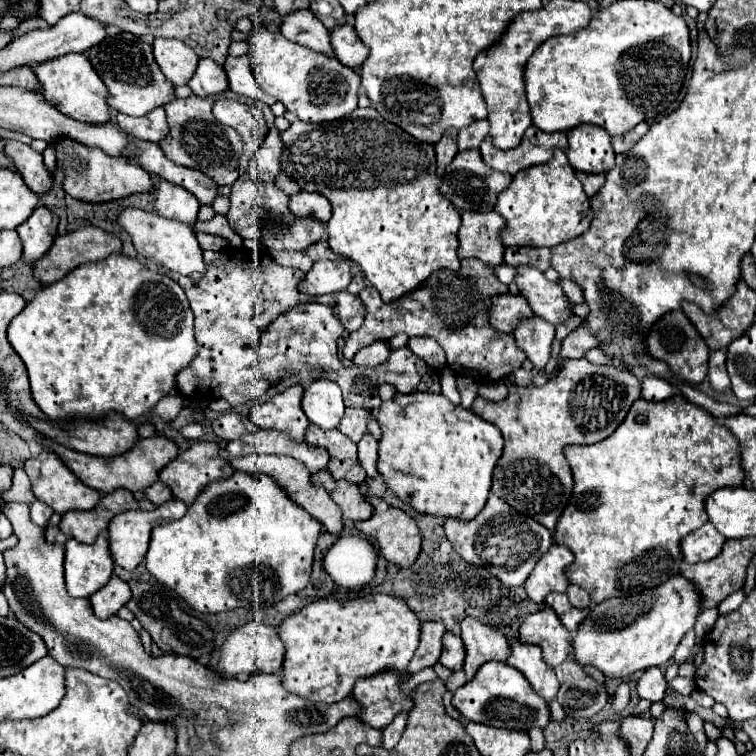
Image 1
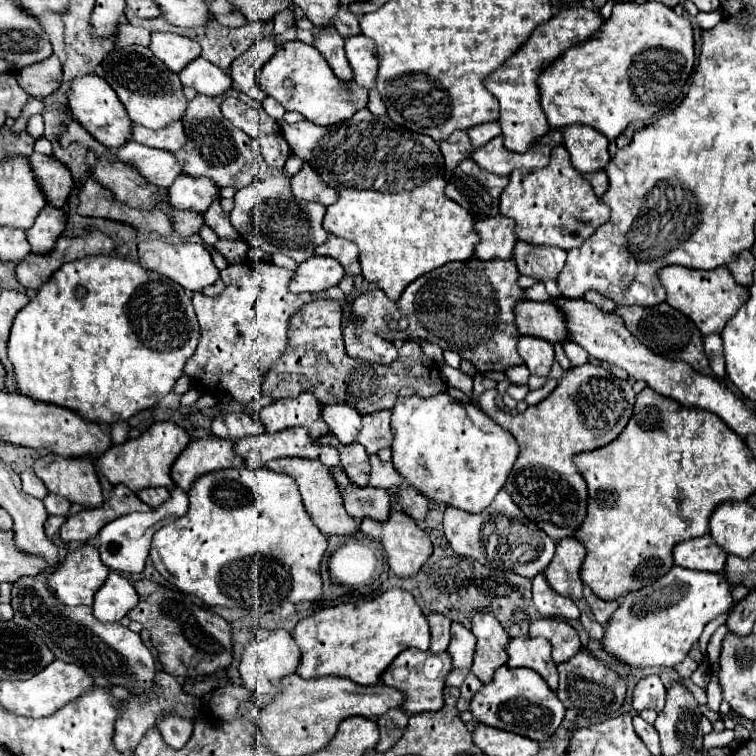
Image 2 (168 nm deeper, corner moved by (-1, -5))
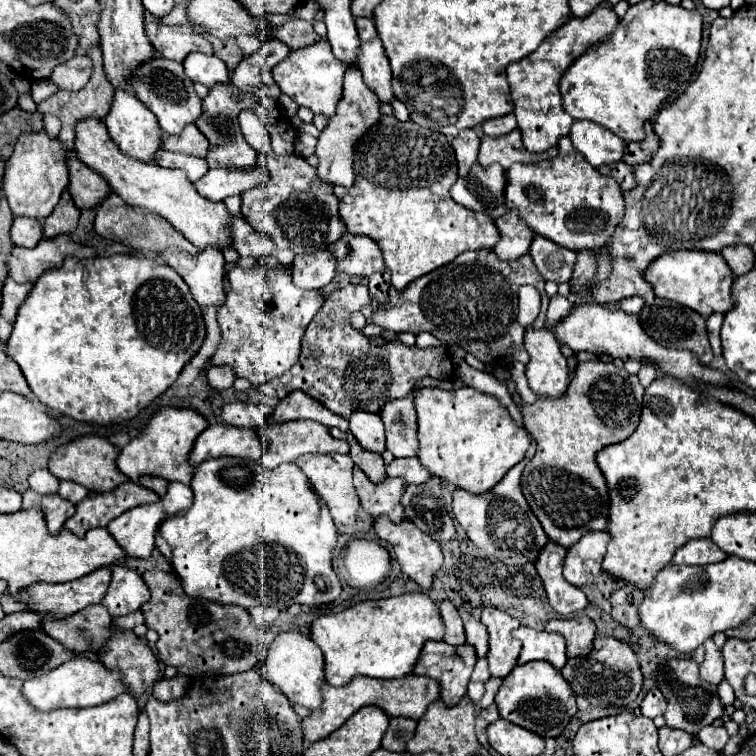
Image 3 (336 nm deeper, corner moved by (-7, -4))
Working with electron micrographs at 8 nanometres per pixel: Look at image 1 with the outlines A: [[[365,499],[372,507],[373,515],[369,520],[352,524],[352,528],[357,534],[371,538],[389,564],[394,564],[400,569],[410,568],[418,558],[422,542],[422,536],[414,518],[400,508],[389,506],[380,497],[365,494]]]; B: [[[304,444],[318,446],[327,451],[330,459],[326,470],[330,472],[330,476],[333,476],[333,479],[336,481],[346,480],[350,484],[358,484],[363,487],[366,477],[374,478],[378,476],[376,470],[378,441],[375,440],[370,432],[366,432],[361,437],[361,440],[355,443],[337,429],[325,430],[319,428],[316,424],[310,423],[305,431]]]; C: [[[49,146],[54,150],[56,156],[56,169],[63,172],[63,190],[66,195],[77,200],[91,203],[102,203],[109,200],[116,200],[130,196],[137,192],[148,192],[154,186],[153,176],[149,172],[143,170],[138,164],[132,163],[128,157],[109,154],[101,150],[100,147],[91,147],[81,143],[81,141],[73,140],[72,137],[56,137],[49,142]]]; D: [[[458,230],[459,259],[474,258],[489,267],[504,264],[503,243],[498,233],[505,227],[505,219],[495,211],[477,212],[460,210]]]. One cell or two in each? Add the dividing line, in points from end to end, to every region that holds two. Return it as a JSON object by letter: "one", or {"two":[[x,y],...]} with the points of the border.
{"A":"one","B":{"two":[[356,443],[357,459],[365,477]]},"C":"one","D":"one"}

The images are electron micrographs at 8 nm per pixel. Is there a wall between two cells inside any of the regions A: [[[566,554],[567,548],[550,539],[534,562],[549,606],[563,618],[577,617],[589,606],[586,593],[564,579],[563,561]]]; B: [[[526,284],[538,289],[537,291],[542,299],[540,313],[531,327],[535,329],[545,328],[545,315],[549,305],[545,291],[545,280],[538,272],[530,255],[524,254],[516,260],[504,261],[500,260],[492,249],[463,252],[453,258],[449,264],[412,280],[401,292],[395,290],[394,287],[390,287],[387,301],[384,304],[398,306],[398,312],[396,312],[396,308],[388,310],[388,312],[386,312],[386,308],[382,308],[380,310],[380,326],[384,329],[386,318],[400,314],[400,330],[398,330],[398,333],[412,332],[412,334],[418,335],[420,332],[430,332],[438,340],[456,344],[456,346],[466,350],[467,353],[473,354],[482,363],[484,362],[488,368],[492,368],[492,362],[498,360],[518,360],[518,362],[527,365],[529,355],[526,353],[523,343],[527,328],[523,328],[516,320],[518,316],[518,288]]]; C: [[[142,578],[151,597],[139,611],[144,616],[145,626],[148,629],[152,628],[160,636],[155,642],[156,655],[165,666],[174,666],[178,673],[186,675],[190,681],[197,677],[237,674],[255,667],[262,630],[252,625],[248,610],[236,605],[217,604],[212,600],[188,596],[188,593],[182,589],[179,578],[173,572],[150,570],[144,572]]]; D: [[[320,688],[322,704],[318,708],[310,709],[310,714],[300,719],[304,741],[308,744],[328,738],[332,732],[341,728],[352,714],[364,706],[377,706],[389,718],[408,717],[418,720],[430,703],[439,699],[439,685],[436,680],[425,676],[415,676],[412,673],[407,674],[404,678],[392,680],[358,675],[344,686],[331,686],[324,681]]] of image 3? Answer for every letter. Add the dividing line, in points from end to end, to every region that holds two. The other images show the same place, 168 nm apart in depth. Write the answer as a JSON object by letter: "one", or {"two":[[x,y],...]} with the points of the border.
{"A":"one","B":"one","C":"one","D":"one"}

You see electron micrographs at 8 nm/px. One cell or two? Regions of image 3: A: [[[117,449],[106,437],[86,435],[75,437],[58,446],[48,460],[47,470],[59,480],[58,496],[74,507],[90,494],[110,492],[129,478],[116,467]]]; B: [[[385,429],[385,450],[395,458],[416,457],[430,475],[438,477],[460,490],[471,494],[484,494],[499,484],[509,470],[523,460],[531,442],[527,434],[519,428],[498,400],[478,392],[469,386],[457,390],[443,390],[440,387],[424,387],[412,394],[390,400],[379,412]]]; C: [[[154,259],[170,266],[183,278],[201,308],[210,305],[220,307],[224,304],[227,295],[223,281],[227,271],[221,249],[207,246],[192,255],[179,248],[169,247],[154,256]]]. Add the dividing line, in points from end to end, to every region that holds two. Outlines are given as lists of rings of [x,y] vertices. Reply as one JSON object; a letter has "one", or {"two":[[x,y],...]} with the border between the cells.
{"A":{"two":[[59,481],[66,479],[80,483],[90,493]]},"B":{"two":[[414,404],[417,439],[415,456]]},"C":"one"}

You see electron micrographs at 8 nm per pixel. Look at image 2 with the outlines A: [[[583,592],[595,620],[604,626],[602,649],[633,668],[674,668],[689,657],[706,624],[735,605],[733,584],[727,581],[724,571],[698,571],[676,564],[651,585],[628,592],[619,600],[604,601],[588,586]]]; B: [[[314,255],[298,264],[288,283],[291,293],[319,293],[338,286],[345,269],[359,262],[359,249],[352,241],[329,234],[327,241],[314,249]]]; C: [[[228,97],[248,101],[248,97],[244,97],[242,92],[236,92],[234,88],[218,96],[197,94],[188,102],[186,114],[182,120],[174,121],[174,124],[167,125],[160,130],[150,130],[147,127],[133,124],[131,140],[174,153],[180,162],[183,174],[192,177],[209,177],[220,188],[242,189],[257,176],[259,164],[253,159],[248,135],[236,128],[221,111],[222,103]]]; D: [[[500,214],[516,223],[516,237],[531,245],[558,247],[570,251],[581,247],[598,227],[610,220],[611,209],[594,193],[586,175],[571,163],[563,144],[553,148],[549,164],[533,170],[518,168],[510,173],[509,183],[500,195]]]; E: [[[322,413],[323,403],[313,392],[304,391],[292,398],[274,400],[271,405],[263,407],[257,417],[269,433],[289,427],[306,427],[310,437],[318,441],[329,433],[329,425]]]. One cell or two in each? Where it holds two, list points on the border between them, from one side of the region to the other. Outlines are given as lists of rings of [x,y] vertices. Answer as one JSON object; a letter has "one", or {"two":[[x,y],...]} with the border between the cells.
{"A":{"two":[[619,600],[617,607],[605,626]]},"B":{"two":[[314,254],[330,256],[343,268]]},"C":{"two":[[181,120],[186,133],[186,142],[175,154]]},"D":"one","E":"one"}

